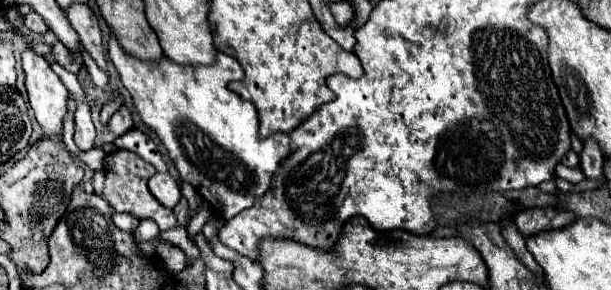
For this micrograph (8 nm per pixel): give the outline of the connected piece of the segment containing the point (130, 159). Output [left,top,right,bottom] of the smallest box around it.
[102,149,180,231]

